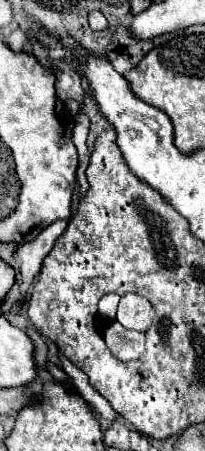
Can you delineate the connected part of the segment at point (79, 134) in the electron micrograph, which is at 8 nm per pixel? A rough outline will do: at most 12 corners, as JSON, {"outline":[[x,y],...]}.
{"outline":[[84,111],[78,113],[72,141],[80,155],[78,183],[80,197],[86,193],[84,171],[88,167],[86,135],[90,119]]}

